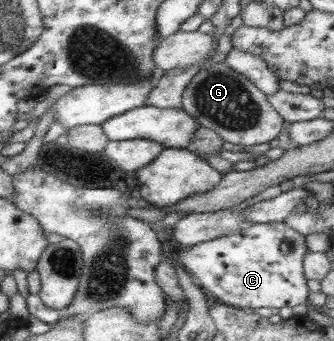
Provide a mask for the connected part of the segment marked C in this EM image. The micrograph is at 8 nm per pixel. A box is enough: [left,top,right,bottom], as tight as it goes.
[175,222,310,309]

